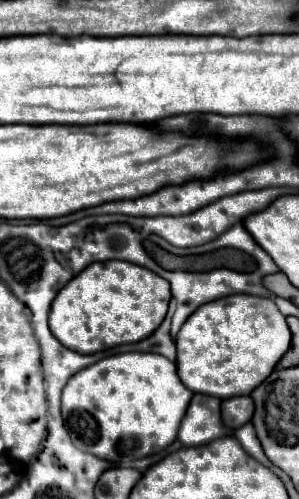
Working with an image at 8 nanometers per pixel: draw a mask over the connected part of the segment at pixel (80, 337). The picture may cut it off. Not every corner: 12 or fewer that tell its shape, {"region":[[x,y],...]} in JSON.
{"region":[[96,262],[54,298],[50,330],[94,354],[148,338],[170,284]]}

